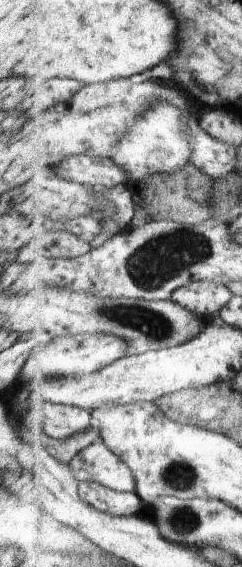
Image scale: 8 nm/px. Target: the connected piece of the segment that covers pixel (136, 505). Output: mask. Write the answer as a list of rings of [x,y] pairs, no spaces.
[[[97,481],[79,483],[80,495],[93,507],[110,515],[128,517],[142,513],[144,502],[136,492],[117,492]]]

